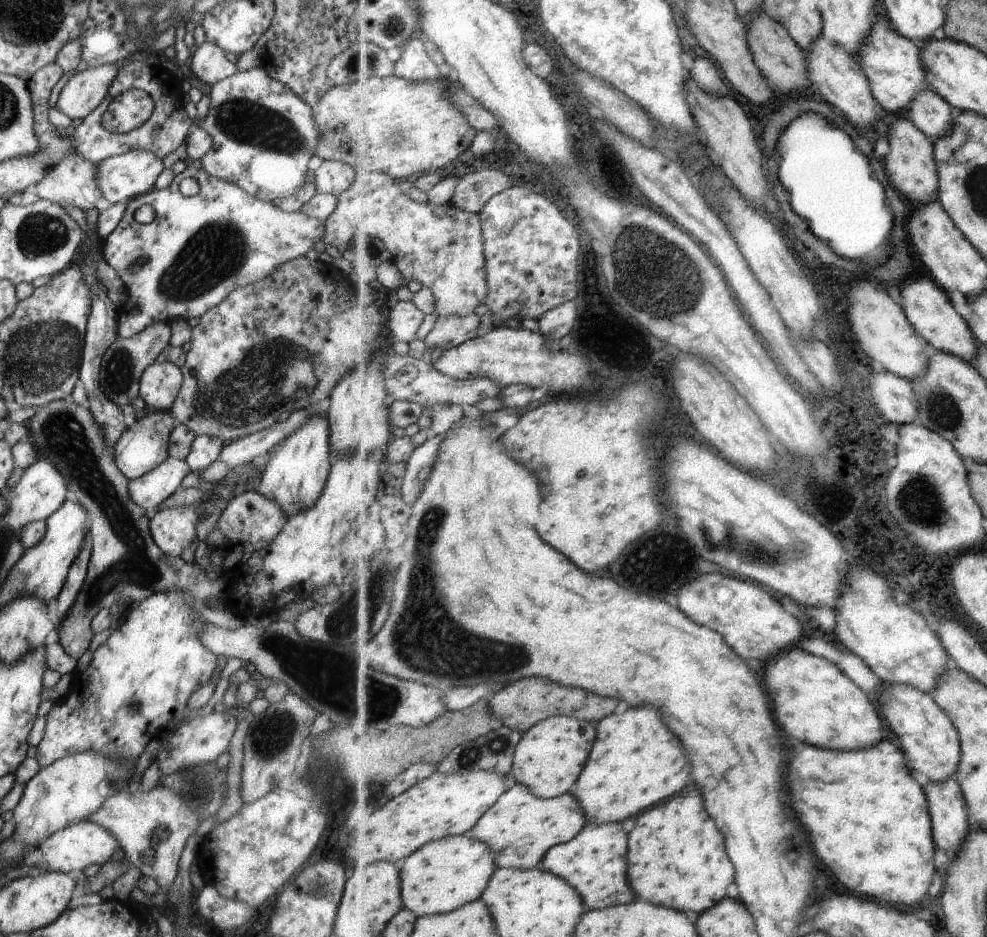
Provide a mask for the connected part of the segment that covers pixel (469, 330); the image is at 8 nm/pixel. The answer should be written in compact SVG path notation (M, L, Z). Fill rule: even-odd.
M477 312L465 317L462 315L440 317L425 342L432 349L442 348L443 352L448 352L477 339L481 335L480 328L482 328L480 316Z

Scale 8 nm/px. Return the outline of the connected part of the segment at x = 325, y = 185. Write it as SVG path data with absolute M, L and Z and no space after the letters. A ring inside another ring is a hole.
M324 161L315 170L314 182L318 193L328 193L335 197L350 188L356 177L352 165L342 161Z

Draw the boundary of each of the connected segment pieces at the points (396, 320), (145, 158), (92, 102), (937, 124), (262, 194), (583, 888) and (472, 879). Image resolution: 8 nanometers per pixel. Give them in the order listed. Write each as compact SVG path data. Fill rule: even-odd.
M400 301L384 324L394 340L414 342L416 334L426 320L426 313L413 301Z
M128 151L111 156L99 164L97 181L103 197L116 204L130 201L154 188L156 178L162 174L162 159L150 151Z
M120 63L88 67L73 74L62 88L57 107L75 123L81 121L96 108L114 82Z
M930 88L915 98L907 114L910 119L934 141L952 132L955 121L955 106L952 106L936 90Z
M263 68L236 71L232 76L215 82L210 90L211 107L200 122L212 137L212 148L201 158L204 170L212 176L243 188L250 196L270 201L290 196L304 186L308 161L315 155L320 136L313 108L293 90L274 80Z
M588 823L587 827L570 842L555 846L548 852L540 868L554 873L556 876L564 876L570 884L582 893L588 910L600 910L618 906L618 904L630 904L636 900L636 894L630 886L628 878L628 834L624 830L624 824L596 825Z
M471 834L427 844L410 858L398 862L403 874L405 908L420 918L456 912L464 905L482 900L492 877L499 870L497 858L489 844L472 838Z

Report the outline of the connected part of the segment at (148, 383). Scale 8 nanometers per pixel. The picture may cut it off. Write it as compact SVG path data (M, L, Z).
M154 362L142 373L139 396L157 411L169 410L178 396L182 379L181 367L173 362Z

